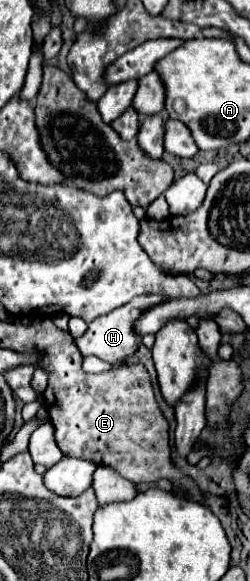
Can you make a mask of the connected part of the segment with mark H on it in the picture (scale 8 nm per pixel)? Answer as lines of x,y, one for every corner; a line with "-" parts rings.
147,293
143,297
135,297
131,299
127,305
119,307
119,309
113,309
111,313
103,315
103,317
97,317
95,321
89,323
89,329
83,337
75,339
79,351
83,355
95,355
107,363
125,363
127,357
135,357
137,349
139,349
139,333
135,331
135,321
147,311
151,309
153,305
161,305
163,301
167,301
169,297
161,297
161,295
155,295
155,293

